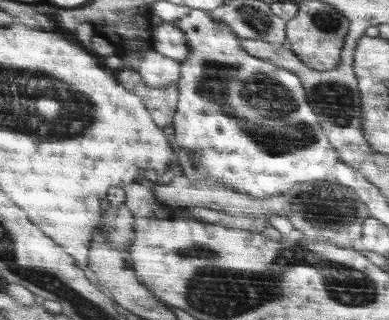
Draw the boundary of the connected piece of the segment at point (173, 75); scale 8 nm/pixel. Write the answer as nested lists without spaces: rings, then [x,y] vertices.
[[[159,52],[132,54],[124,60],[138,69],[144,84],[148,84],[150,88],[164,88],[168,84],[177,84],[180,79],[181,63]]]

